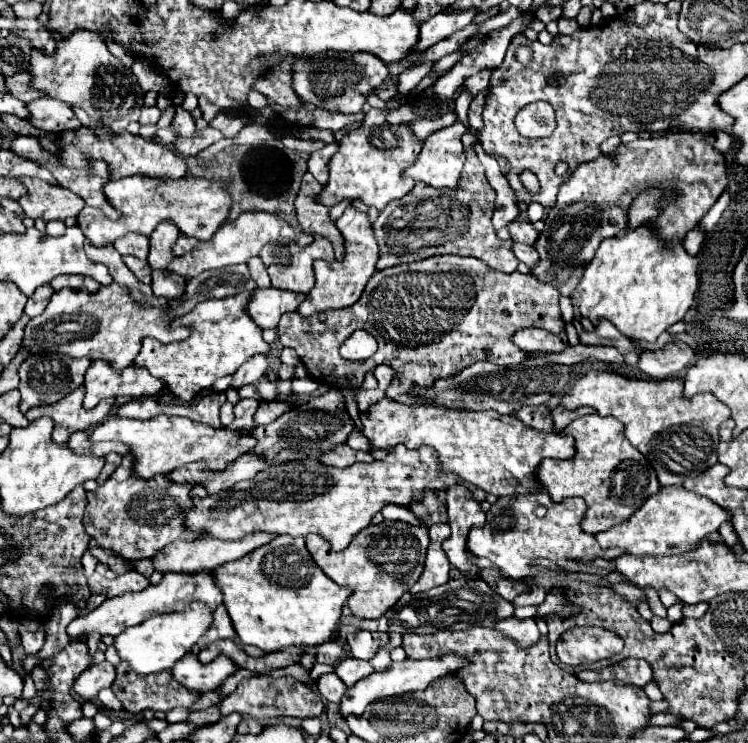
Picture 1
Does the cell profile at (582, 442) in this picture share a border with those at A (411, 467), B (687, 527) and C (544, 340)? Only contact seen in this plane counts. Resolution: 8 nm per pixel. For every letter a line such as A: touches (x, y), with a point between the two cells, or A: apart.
A: apart
B: touches (631, 515)
C: apart

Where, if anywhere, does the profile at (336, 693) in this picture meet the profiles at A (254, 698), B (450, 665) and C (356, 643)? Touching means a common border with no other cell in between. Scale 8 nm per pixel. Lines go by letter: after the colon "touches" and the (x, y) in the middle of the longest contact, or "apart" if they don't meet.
A: touches (320, 695)
B: touches (343, 696)
C: apart

